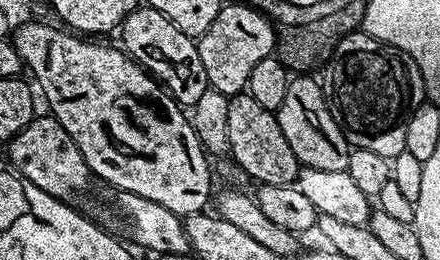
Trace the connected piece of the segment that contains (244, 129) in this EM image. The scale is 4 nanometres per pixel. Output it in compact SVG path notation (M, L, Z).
M247 91L228 98L226 111L228 153L260 185L292 185L302 166L297 161L286 135L282 135L279 116L273 110L260 106Z

